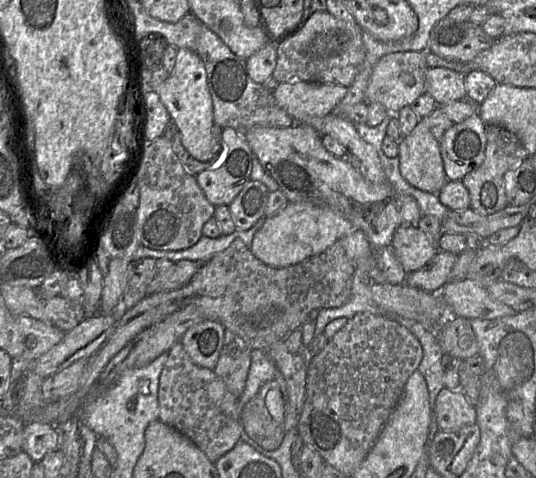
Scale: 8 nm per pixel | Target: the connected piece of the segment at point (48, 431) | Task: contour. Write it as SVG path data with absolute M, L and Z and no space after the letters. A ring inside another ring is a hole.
M24 422L22 449L35 462L59 446L59 431L53 424Z

